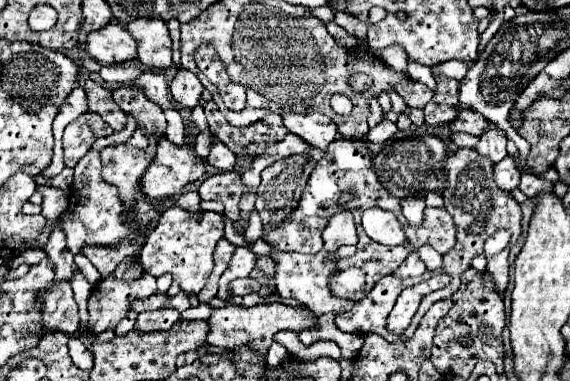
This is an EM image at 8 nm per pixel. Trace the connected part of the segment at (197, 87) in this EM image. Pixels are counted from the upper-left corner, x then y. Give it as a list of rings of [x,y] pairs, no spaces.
[[[177,70],[171,84],[169,84],[169,92],[171,92],[171,98],[177,104],[181,104],[181,108],[193,110],[199,104],[203,86],[201,86],[199,78],[193,72]]]

